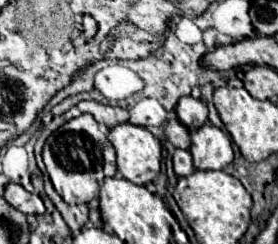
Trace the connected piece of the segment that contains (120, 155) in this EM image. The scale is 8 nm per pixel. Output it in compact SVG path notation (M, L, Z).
M122 123L110 129L108 141L116 149L116 165L124 179L134 185L146 185L160 173L162 145L144 127Z

